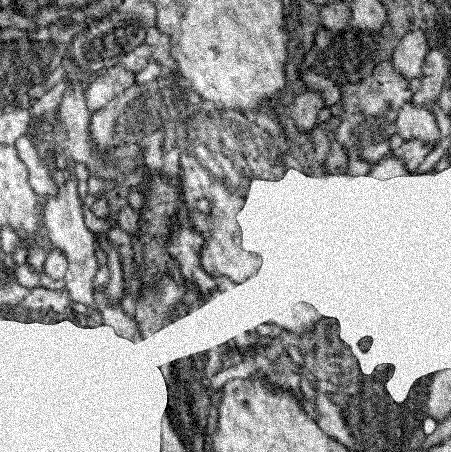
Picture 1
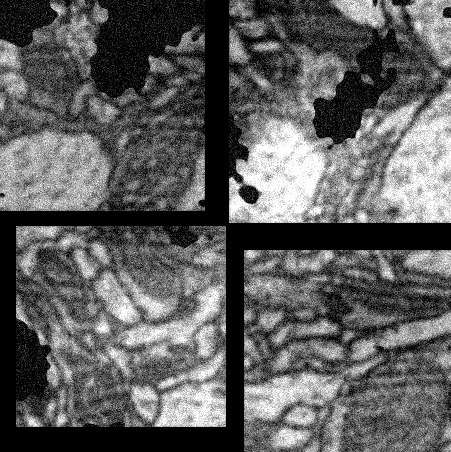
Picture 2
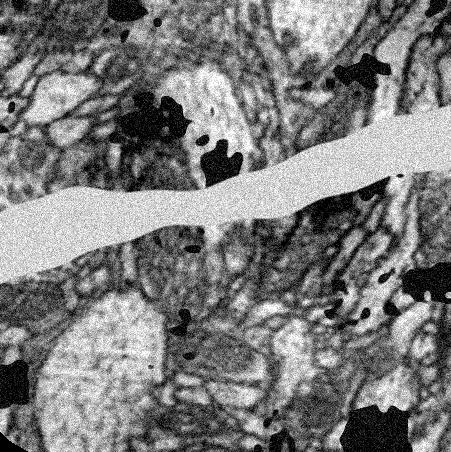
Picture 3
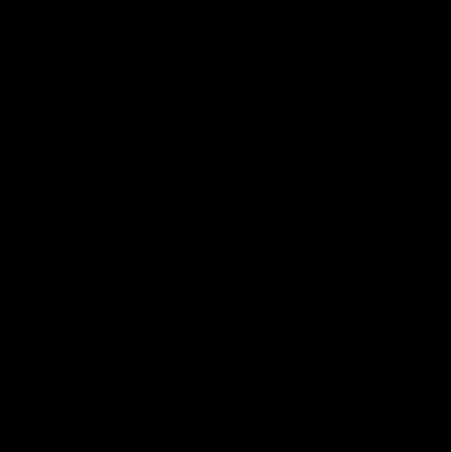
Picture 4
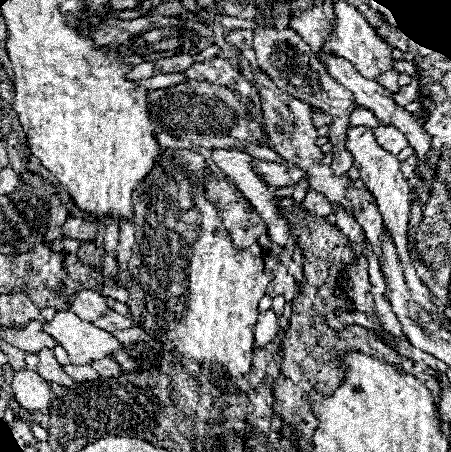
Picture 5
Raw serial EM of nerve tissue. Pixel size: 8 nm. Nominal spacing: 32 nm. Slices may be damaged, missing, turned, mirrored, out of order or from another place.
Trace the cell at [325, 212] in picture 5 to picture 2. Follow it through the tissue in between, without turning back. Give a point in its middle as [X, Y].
[266, 321]

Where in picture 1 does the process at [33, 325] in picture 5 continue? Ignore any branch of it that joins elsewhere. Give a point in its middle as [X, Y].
[413, 151]

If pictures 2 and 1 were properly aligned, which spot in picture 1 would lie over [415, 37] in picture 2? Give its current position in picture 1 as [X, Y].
[423, 448]

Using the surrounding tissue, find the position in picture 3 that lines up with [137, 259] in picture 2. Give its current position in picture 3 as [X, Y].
[212, 358]

